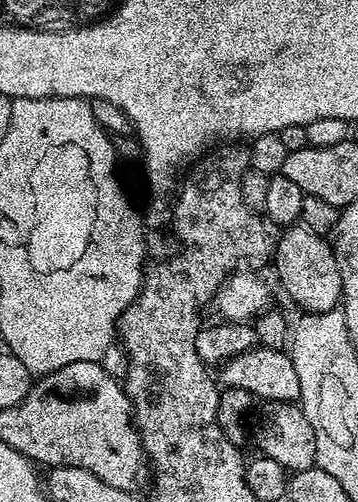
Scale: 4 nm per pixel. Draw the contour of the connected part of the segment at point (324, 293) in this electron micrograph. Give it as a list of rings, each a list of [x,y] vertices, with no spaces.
[[[295,223],[285,227],[284,232],[274,244],[274,264],[276,260],[276,276],[284,287],[284,292],[297,304],[309,312],[331,312],[341,303],[342,274],[338,270],[336,255],[332,252],[332,245],[325,237],[314,234],[302,223]]]

